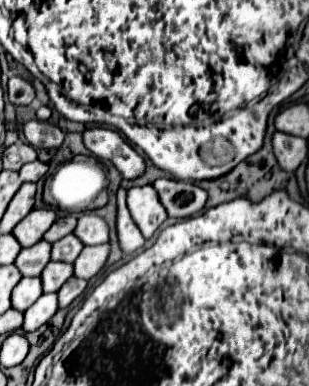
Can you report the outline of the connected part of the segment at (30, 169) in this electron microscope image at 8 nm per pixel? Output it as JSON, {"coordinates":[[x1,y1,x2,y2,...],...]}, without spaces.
{"coordinates":[[32,161,32,163,22,165,20,175,22,175,22,181,38,181,46,171,48,171,48,165,46,165,46,163,42,163,42,161]]}

